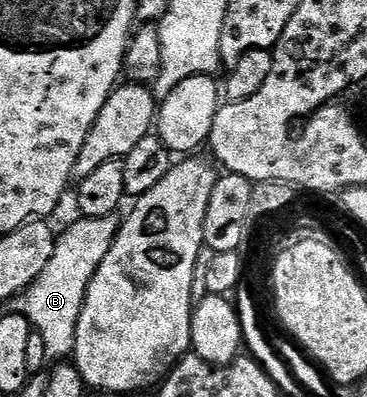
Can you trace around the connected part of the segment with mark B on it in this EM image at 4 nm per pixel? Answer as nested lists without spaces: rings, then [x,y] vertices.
[[[114,216],[79,217],[77,221],[72,223],[63,234],[61,231],[57,235],[58,243],[56,252],[52,252],[52,260],[48,260],[44,272],[36,276],[36,280],[20,298],[21,313],[26,315],[33,333],[44,336],[46,357],[50,360],[66,360],[73,355],[76,324],[84,308],[88,284],[92,284],[92,276],[96,276],[100,264],[104,264],[104,256],[108,256],[120,225],[119,219]]]

